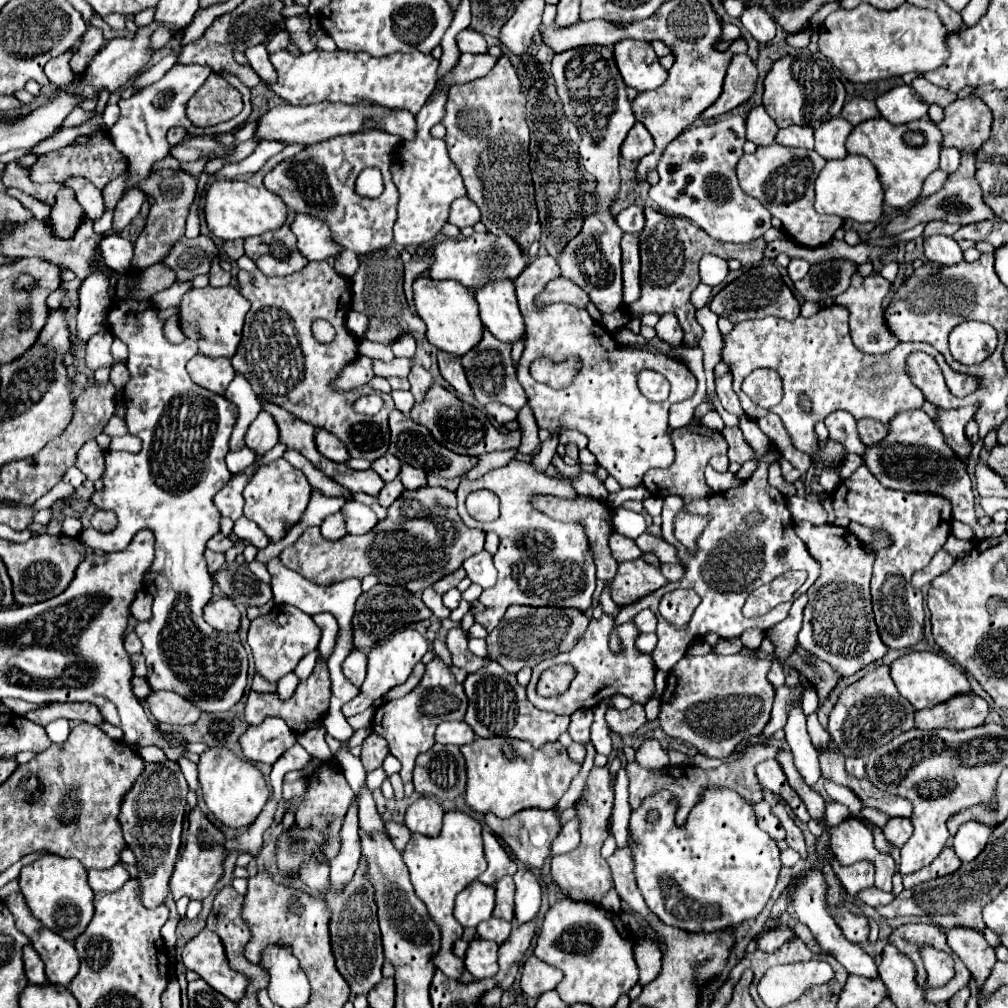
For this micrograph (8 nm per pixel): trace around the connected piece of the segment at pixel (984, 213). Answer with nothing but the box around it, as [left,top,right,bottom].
[888,150,996,234]

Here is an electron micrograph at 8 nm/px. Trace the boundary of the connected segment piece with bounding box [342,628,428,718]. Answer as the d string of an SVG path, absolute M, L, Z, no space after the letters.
M404 628L404 630L398 630L392 638L388 638L384 644L378 644L370 650L368 654L368 676L362 684L362 694L354 700L346 702L342 706L342 714L348 718L348 716L354 716L362 710L366 710L368 706L372 706L372 702L380 696L384 696L388 690L392 690L394 686L400 686L408 680L412 668L422 660L422 656L426 654L428 650L428 642L426 638L416 632L413 628Z

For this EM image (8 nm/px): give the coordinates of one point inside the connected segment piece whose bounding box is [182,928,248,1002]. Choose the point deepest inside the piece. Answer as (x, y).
(204, 954)

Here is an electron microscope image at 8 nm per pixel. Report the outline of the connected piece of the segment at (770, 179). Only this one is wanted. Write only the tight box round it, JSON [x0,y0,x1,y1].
[736,142,844,248]

